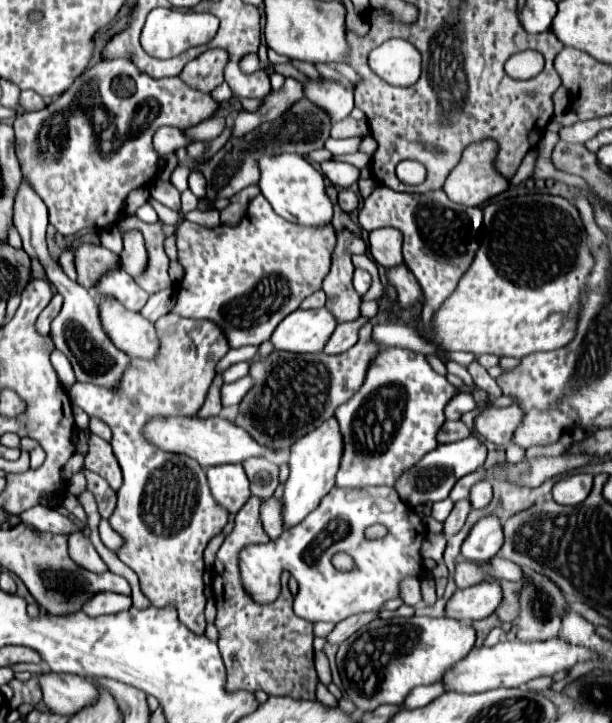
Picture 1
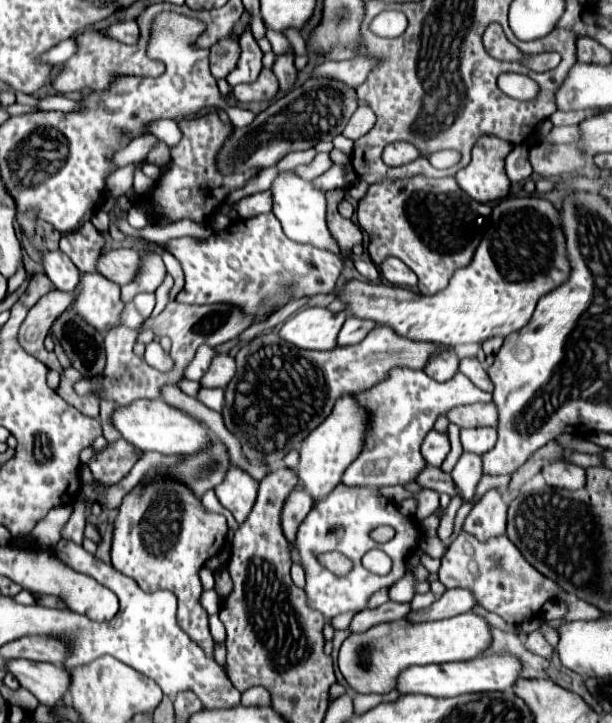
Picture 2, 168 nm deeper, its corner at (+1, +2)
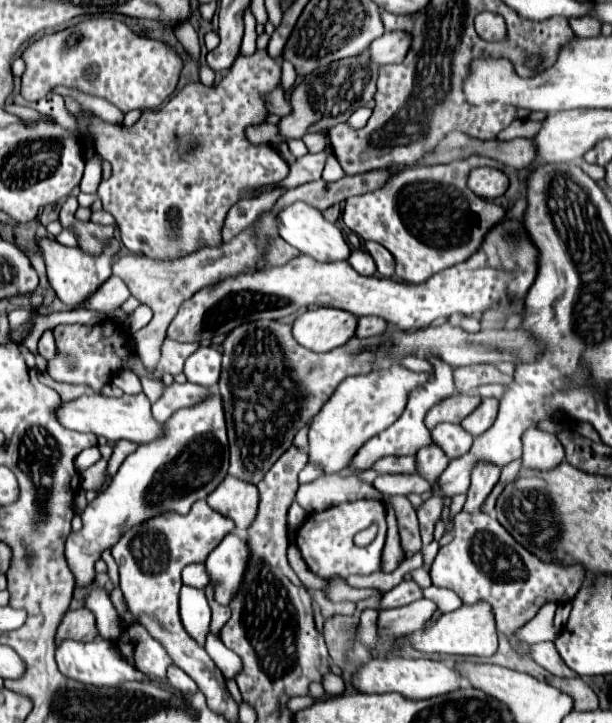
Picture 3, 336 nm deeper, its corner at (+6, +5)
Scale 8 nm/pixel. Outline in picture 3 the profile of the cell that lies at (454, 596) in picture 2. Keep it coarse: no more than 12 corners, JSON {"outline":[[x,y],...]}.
{"outline":[[438,605],[380,611],[382,635],[410,635],[426,627]]}

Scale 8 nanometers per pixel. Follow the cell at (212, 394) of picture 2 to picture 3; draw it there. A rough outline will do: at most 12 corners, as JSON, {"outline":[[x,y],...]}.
{"outline":[[172,383],[152,405],[160,423],[212,395],[208,387]]}

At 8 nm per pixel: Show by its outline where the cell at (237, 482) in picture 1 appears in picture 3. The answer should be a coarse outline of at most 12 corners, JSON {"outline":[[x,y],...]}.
{"outline":[[226,475],[206,501],[236,529],[254,521],[258,489]]}

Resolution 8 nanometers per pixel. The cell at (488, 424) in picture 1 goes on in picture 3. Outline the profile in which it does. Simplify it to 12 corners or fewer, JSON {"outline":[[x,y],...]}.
{"outline":[[454,395],[436,403],[426,427],[460,423],[482,403],[476,395]]}

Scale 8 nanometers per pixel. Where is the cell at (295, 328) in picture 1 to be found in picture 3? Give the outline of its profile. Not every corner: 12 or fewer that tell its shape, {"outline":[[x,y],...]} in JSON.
{"outline":[[308,309],[292,337],[328,353],[354,337],[356,317],[342,309]]}

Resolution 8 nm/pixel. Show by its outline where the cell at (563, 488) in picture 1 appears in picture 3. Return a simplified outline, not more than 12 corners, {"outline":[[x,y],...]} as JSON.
{"outline":[[526,431],[522,461],[550,471],[564,461],[556,435]]}

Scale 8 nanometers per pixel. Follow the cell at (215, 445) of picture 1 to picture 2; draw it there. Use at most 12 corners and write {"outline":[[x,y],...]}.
{"outline":[[161,398],[111,414],[143,452],[193,454],[209,430]]}

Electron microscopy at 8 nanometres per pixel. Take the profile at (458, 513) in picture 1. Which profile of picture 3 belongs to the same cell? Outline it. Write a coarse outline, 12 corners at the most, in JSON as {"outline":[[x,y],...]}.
{"outline":[[430,497],[418,509],[422,543],[434,541],[444,499]]}

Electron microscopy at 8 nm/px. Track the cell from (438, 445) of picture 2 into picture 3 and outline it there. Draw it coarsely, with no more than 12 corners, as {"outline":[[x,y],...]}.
{"outline":[[438,445],[422,447],[418,465],[422,477],[434,483],[448,467]]}

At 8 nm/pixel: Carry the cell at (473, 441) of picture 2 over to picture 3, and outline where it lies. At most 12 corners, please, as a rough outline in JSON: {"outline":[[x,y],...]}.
{"outline":[[484,399],[462,427],[478,437],[496,419],[498,399]]}

